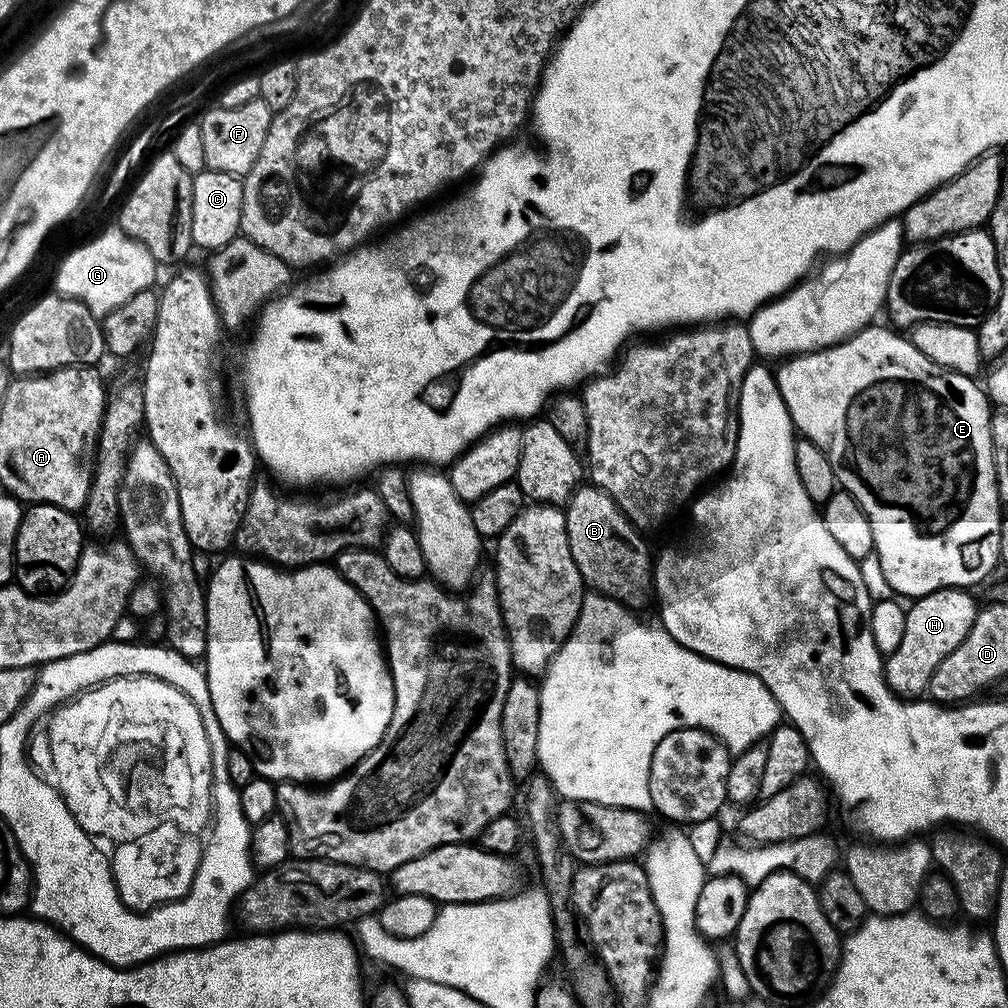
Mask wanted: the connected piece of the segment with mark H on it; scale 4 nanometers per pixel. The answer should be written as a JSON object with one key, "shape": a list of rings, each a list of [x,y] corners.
{"shape":[[[939,588],[925,596],[913,599],[905,611],[906,630],[896,652],[887,653],[884,679],[890,690],[901,698],[920,698],[928,691],[934,670],[950,650],[954,650],[970,634],[976,621],[978,603],[967,588]]]}

